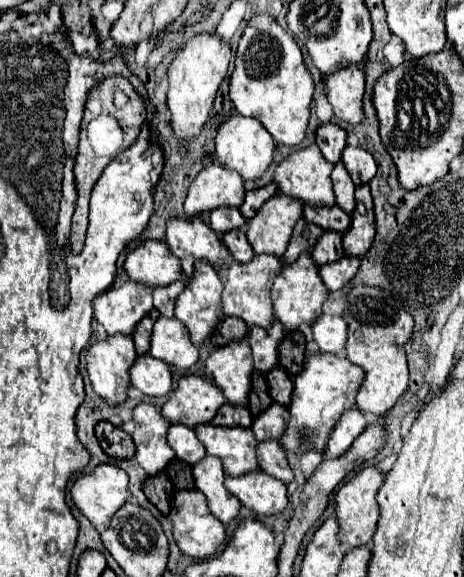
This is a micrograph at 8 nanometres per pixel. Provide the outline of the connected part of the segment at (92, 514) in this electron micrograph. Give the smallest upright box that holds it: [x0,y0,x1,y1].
[70,464,128,532]

